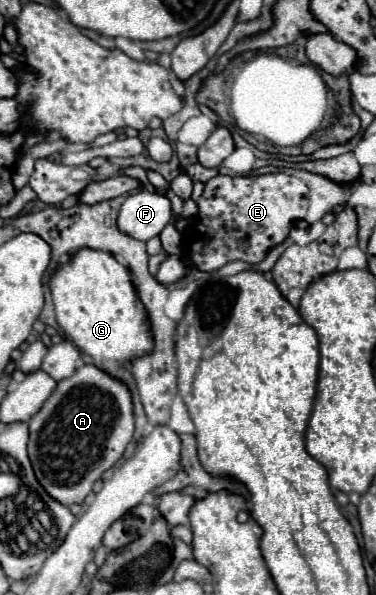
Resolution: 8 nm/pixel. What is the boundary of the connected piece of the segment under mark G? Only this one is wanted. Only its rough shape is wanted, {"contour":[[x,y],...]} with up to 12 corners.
{"contour":[[76,250],[48,286],[86,364],[152,350],[130,272]]}

